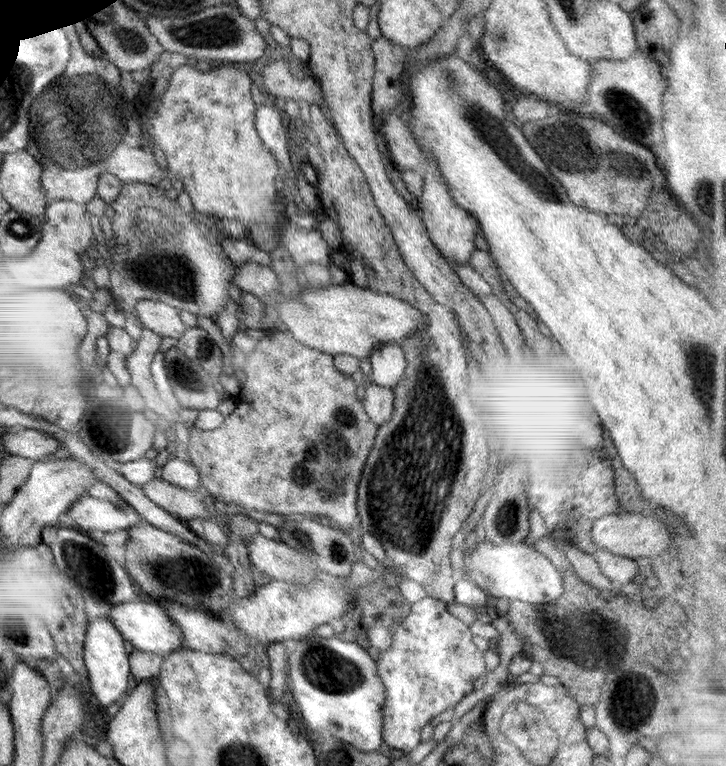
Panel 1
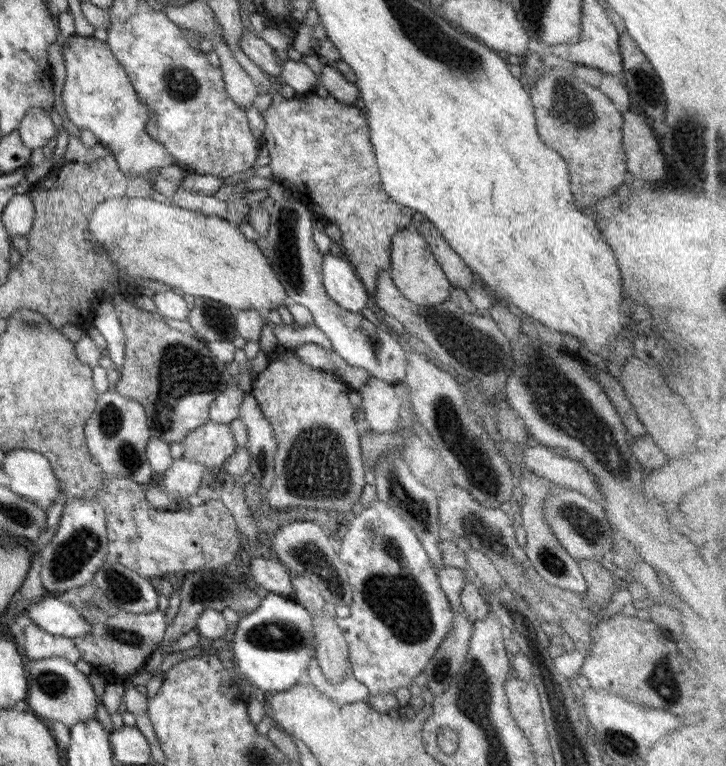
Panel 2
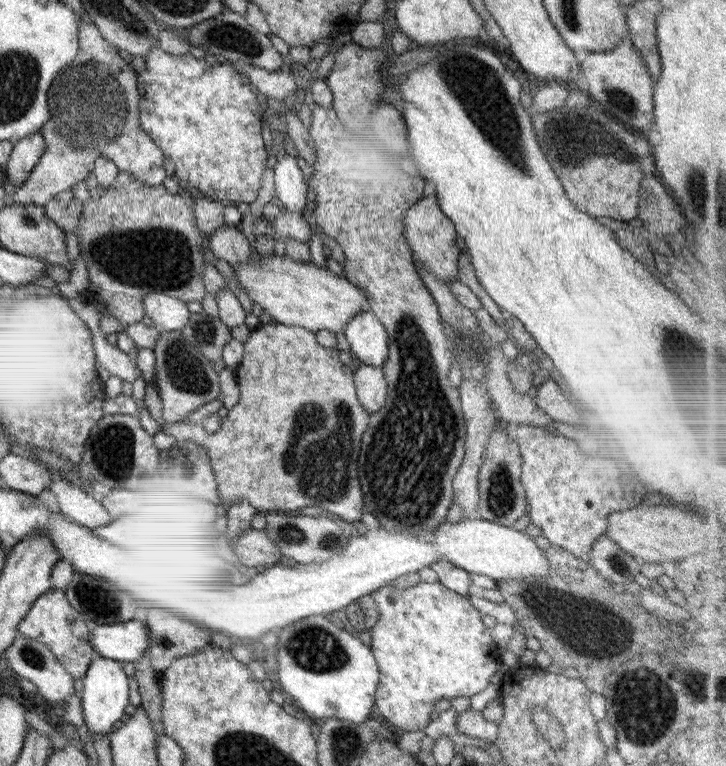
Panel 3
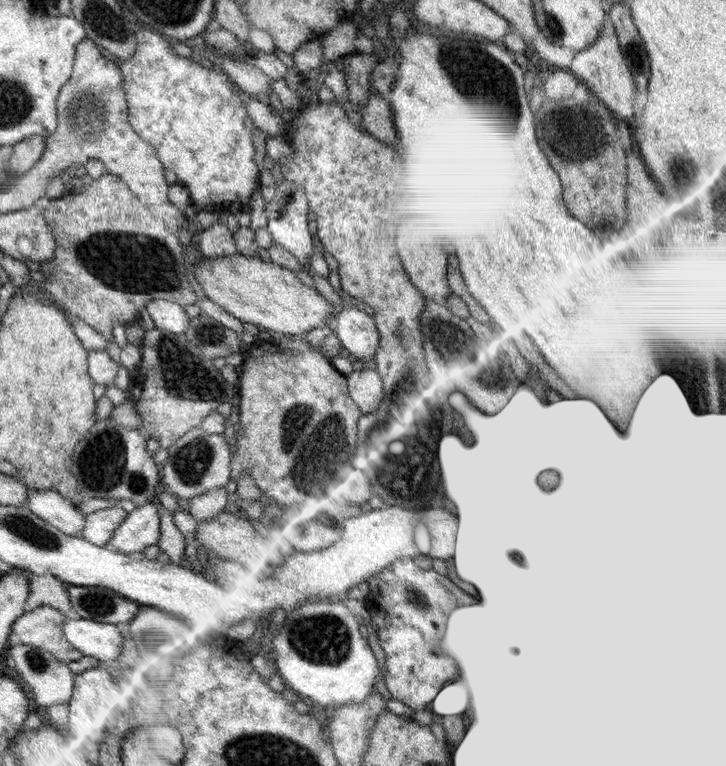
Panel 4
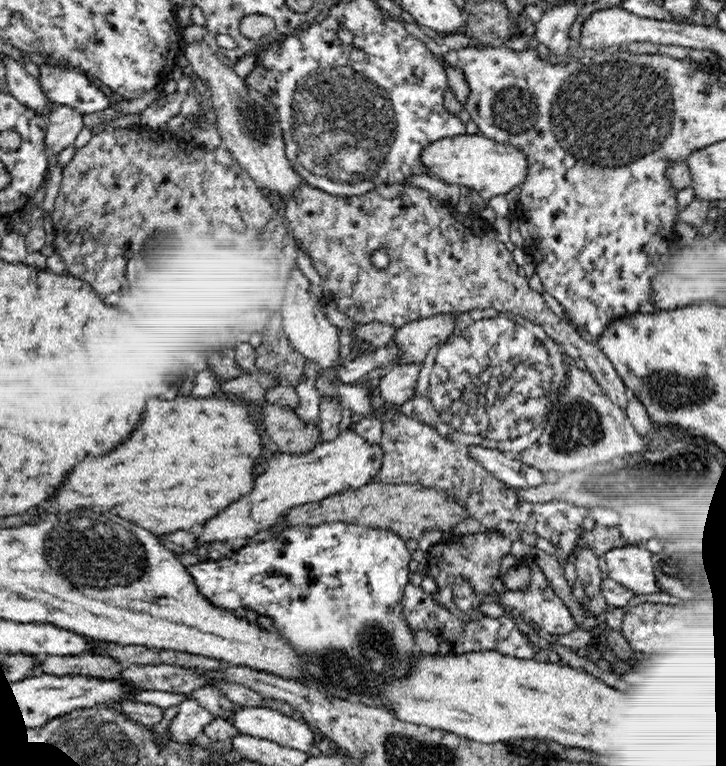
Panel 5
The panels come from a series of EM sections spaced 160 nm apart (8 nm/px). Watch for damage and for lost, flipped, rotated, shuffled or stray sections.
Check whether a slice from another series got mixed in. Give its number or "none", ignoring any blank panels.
5

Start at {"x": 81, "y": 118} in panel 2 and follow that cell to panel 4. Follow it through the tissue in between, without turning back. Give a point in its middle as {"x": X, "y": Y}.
{"x": 91, "y": 112}

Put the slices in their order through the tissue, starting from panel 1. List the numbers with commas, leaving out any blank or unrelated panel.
1, 3, 4, 2

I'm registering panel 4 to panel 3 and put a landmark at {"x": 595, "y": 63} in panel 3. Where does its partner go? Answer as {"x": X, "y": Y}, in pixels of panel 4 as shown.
{"x": 591, "y": 62}

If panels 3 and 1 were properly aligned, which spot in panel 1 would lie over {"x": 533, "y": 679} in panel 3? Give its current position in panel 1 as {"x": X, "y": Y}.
{"x": 517, "y": 687}

